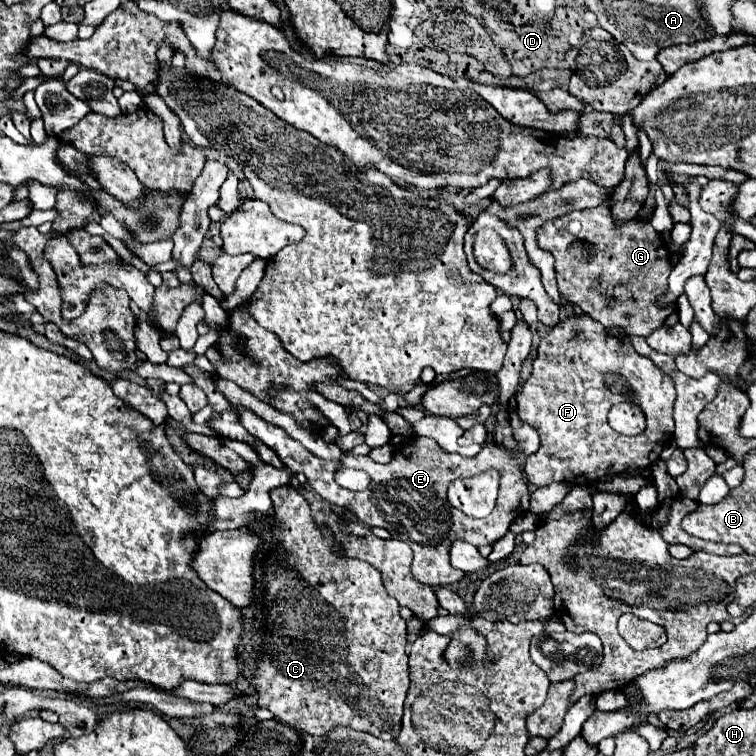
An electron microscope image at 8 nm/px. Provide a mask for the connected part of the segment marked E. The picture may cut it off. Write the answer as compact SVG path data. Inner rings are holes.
M237 406L237 416L241 424L263 444L267 444L281 462L291 472L305 474L311 488L327 502L341 506L343 510L357 516L359 522L367 526L381 526L391 532L395 540L403 540L411 546L415 558L413 558L413 576L421 584L427 586L447 586L453 582L459 582L465 574L455 570L449 564L449 546L453 540L467 540L473 546L485 546L495 544L501 540L509 524L529 512L529 488L523 478L521 466L503 446L499 444L487 444L481 448L481 452L473 458L461 456L461 454L449 454L445 452L433 438L417 438L401 446L401 450L393 456L389 464L373 462L369 456L355 456L355 454L343 454L339 462L323 460L315 454L311 454L301 442L293 440L287 432L283 432L279 426L273 426L259 416L255 416L251 410ZM339 468L359 468L365 470L371 476L371 484L365 492L351 492L341 488L335 482L335 474ZM489 468L499 470L501 482L499 482L499 496L493 512L485 520L475 520L471 516L465 516L461 510L453 508L447 500L447 486L457 478L469 478L479 472L485 472Z

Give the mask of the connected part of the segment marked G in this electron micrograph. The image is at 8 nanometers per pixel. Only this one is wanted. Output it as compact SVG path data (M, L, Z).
M603 204L597 208L571 212L563 218L545 222L537 232L537 242L541 248L553 252L555 256L555 276L559 294L567 302L579 306L593 320L601 322L605 328L619 326L629 336L649 336L675 310L675 302L665 308L655 306L655 298L659 298L659 294L667 290L667 276L673 266L671 266L671 254L663 238L655 232L651 220L647 220L645 216L637 216L631 222L619 224L613 220L611 208Z

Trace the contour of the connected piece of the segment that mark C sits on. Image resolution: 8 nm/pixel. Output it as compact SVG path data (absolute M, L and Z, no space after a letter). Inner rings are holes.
M279 486L271 490L271 500L275 508L275 520L277 524L271 528L273 536L281 542L277 548L273 548L271 556L265 560L265 614L267 614L267 626L263 634L263 658L257 662L257 672L253 676L253 686L259 694L259 708L267 708L279 722L285 722L289 726L295 726L307 734L321 736L327 734L333 726L349 726L353 730L369 732L373 736L379 736L381 740L395 740L395 734L401 732L401 716L403 716L403 702L409 690L409 666L407 666L407 652L405 652L405 636L407 626L405 620L399 616L399 604L395 598L387 596L383 590L381 574L367 562L345 558L339 554L333 554L335 540L331 538L329 530L323 530L315 526L311 518L311 510L307 500L291 486Z

